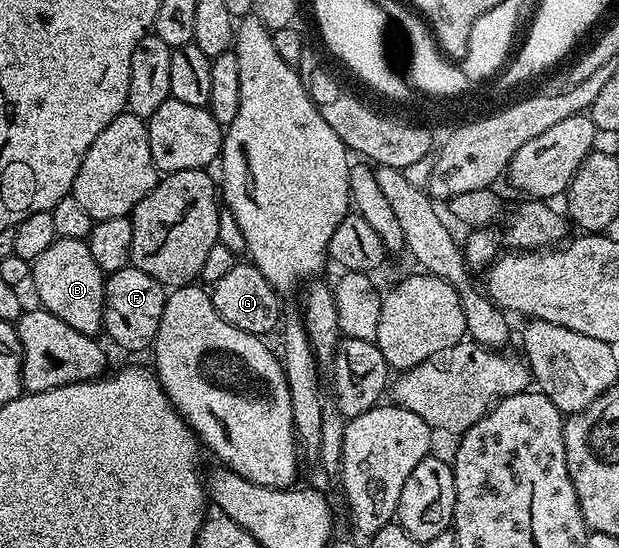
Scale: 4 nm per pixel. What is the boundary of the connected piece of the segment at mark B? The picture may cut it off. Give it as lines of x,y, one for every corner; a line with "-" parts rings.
58,237
32,263
29,281
34,282
34,294
38,297
37,305
41,309
52,312
52,316
60,316
60,320
64,320
64,324
71,328
76,328
76,332
91,336
103,333
106,278
100,264
92,260
89,241

